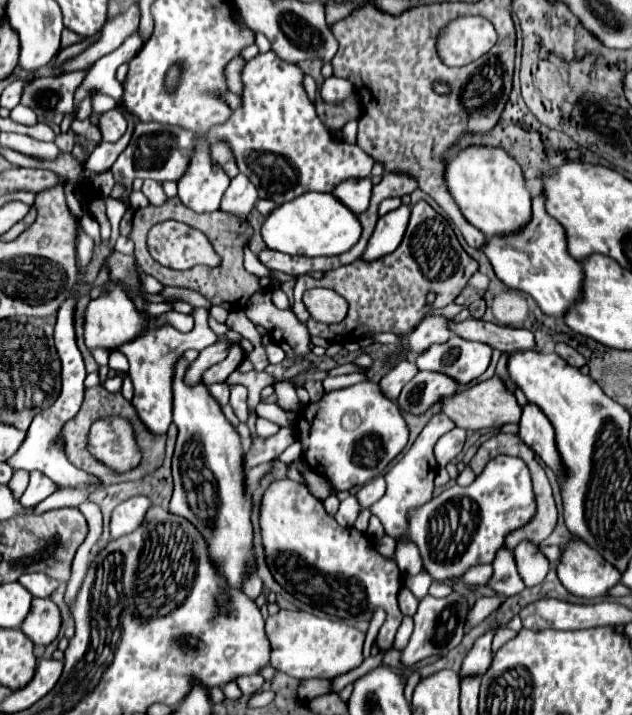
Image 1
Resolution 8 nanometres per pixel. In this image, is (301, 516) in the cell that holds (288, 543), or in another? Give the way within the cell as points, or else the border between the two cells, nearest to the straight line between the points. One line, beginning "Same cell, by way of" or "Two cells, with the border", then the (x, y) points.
Same cell, by way of (295, 530)

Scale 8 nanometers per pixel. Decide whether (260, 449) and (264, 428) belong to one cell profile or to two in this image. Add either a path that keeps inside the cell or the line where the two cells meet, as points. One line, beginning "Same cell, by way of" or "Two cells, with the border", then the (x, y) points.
Two cells, with the border (258, 437), (264, 439), (271, 438), (271, 436), (274, 436), (277, 432), (279, 432), (281, 427)

